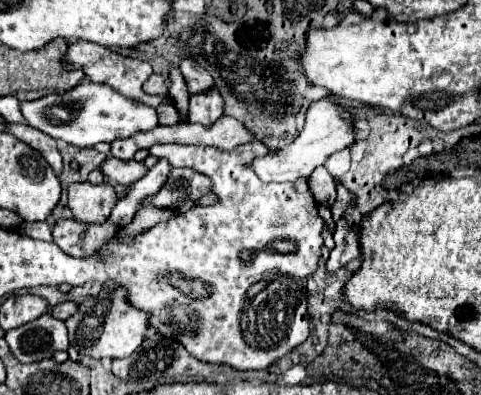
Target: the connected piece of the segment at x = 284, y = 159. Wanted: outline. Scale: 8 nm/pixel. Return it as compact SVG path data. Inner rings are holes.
M322 99L316 101L308 107L306 111L306 121L304 127L300 131L300 135L288 143L286 147L268 153L266 157L256 157L250 163L250 169L254 169L254 173L262 179L262 181L272 181L272 183L284 183L284 181L296 181L300 177L310 177L312 171L320 165L324 165L324 161L334 155L340 153L348 147L352 147L356 143L356 129L354 129L354 121L352 115L342 109L342 105L338 105L332 99Z

